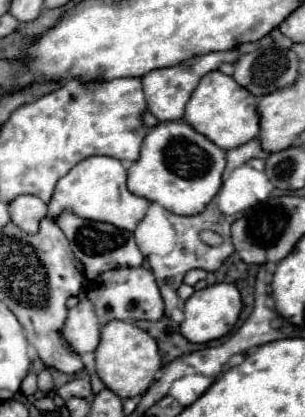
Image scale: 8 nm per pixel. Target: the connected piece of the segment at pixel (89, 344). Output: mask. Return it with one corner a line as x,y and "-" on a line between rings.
85,289
77,295
77,299
79,303
73,309
69,309
69,317
63,327
63,337
73,347
73,351
83,355
87,351
95,351
95,347
99,345
101,323

